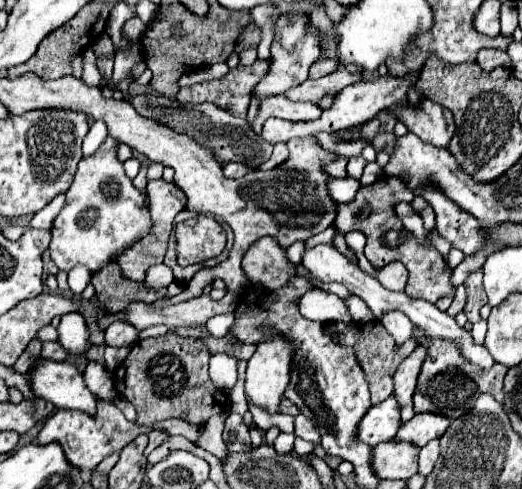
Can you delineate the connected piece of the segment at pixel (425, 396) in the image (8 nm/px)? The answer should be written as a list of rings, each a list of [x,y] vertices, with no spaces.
[[[422,329],[414,331],[414,339],[416,341],[426,341],[428,345],[428,357],[422,365],[420,377],[418,377],[418,387],[414,393],[414,409],[416,413],[424,413],[424,411],[432,411],[432,413],[440,413],[446,415],[450,419],[456,419],[464,413],[468,413],[476,401],[476,397],[480,393],[490,393],[496,401],[502,403],[502,381],[506,375],[506,367],[500,363],[494,363],[494,367],[482,369],[482,367],[474,367],[470,361],[466,361],[464,357],[460,357],[460,351],[456,347],[456,343],[452,341],[444,341],[444,339],[434,339],[428,337]]]

